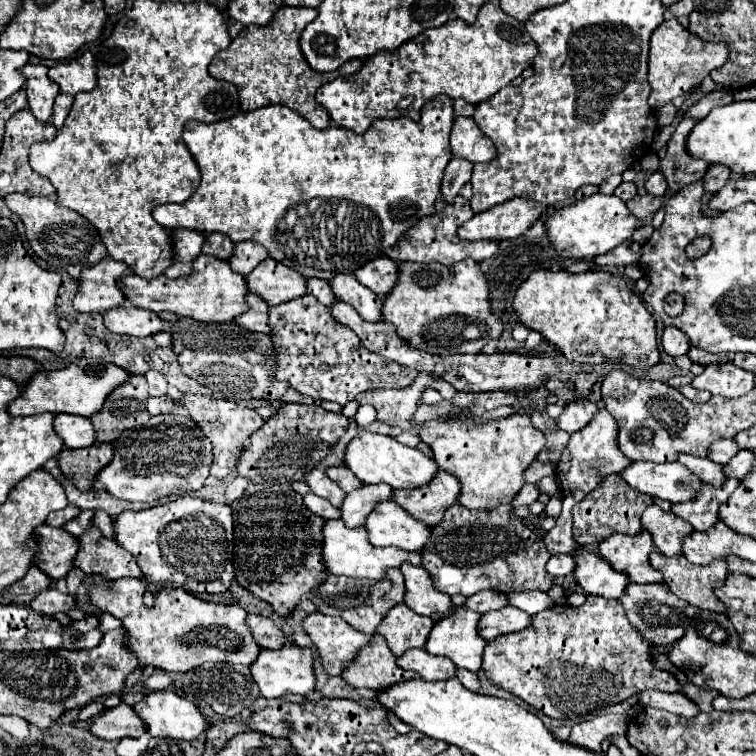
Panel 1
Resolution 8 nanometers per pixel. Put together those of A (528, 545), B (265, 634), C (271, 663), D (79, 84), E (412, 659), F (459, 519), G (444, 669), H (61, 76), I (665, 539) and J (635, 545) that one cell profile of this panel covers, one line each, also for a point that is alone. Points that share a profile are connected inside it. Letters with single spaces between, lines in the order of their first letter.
A F
B
C
D H
E G
I
J

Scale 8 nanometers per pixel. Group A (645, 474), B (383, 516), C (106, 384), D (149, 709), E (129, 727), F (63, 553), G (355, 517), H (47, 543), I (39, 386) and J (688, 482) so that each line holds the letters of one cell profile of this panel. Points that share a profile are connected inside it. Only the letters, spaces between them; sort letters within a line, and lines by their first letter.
A J
B
C I
D
E
F H
G

